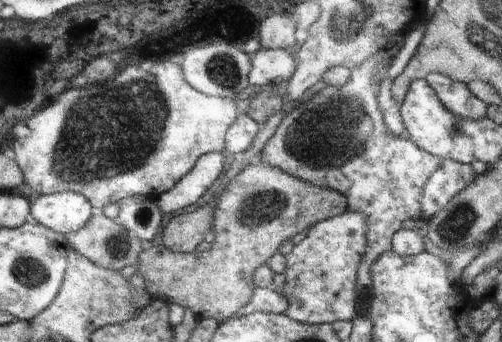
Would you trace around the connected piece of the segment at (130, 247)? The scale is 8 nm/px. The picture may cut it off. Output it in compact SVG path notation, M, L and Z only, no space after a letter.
M97 211L84 227L76 232L68 233L65 237L69 241L70 248L78 254L93 261L100 268L111 271L121 271L124 266L136 265L138 255L144 248L143 243L140 243L140 238L130 232L130 229L127 229L125 225L119 225L116 220Z

